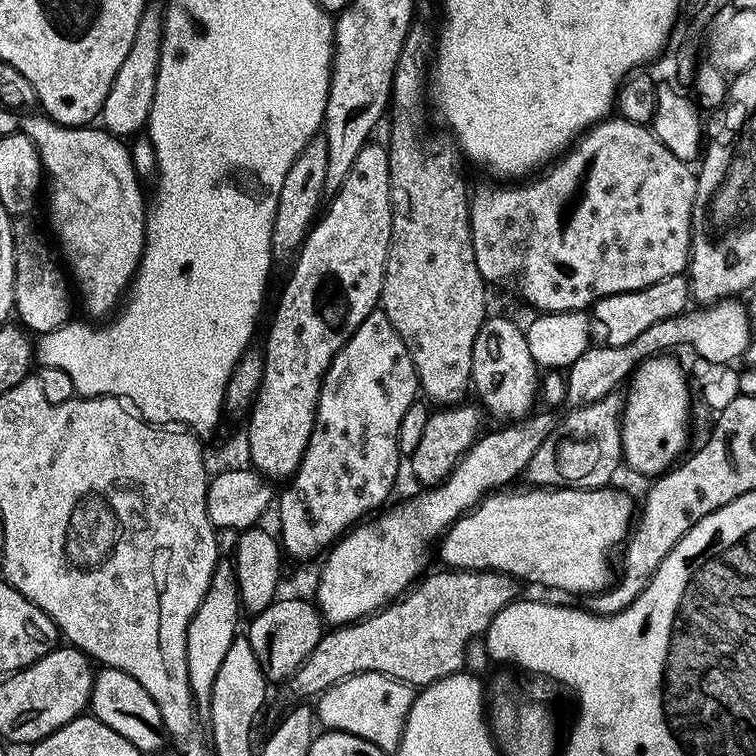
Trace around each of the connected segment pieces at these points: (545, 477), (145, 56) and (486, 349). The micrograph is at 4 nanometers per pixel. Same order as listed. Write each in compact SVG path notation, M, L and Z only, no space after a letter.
M611 394L592 404L573 407L569 416L559 421L522 473L532 486L545 488L606 488L611 475L622 465L622 438L620 437L620 413L624 397Z
M150 2L144 8L130 53L126 54L126 59L115 74L114 82L111 83L110 91L103 102L99 119L104 130L113 136L130 138L147 125L156 93L157 75L160 73L161 42L164 36L163 9L163 5L156 2Z
M489 315L484 321L478 338L474 340L472 379L474 392L480 395L479 403L489 408L504 422L525 419L533 411L532 403L538 400L538 366L528 349L525 329L504 316Z

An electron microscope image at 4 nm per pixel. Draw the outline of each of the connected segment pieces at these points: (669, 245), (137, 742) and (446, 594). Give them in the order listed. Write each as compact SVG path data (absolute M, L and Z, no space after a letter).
M621 118L601 120L600 123L592 125L587 132L583 133L547 171L540 174L545 174L545 176L537 175L527 182L513 183L516 184L513 188L480 188L477 192L475 189L471 193L468 224L472 227L474 262L478 262L478 270L489 285L512 283L516 287L517 294L526 303L540 308L536 310L544 314L584 312L591 309L594 303L603 296L640 291L672 275L683 273L687 269L692 250L692 208L696 205L697 173L693 169L691 172L688 168L691 167L685 161L674 158L674 154L656 137L651 127Z
M101 667L92 677L91 715L96 716L110 730L122 734L142 754L156 752L166 743L166 733L162 716L159 714L155 700L135 681L130 674L122 669Z
M443 570L444 572L436 572L433 576L425 575L411 590L404 592L399 599L385 605L381 610L372 615L363 617L355 623L344 624L340 627L333 627L331 630L325 631L317 646L314 647L312 653L302 662L301 666L291 677L286 681L286 687L293 692L294 695L300 696L296 698L308 698L304 696L319 697L328 688L334 687L340 680L345 680L351 676L357 676L363 672L381 672L387 676L392 676L396 680L401 680L403 684L413 686L427 686L433 684L435 680L441 680L447 676L453 676L455 672L461 671L465 667L464 655L468 652L468 643L471 640L479 641L484 633L488 631L490 622L494 622L494 614L498 614L498 610L502 610L507 604L512 603L517 599L516 584L518 585L517 577L508 576L505 572L469 572L467 570Z

